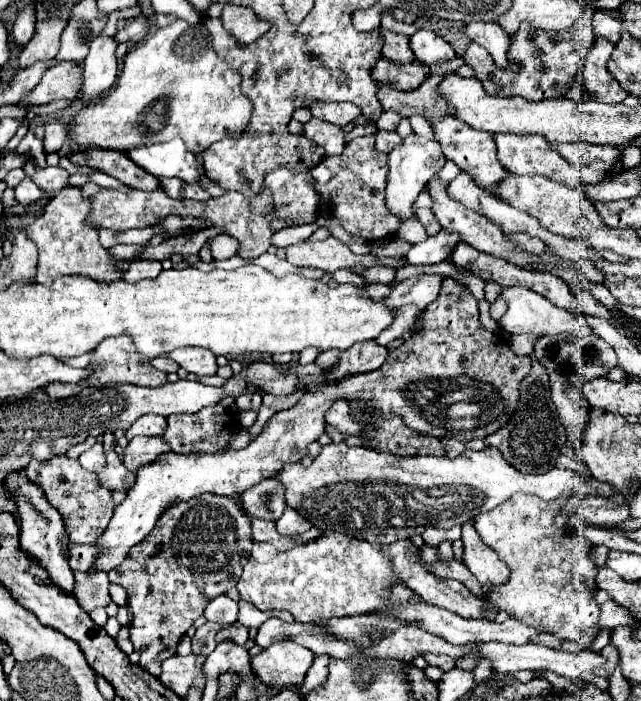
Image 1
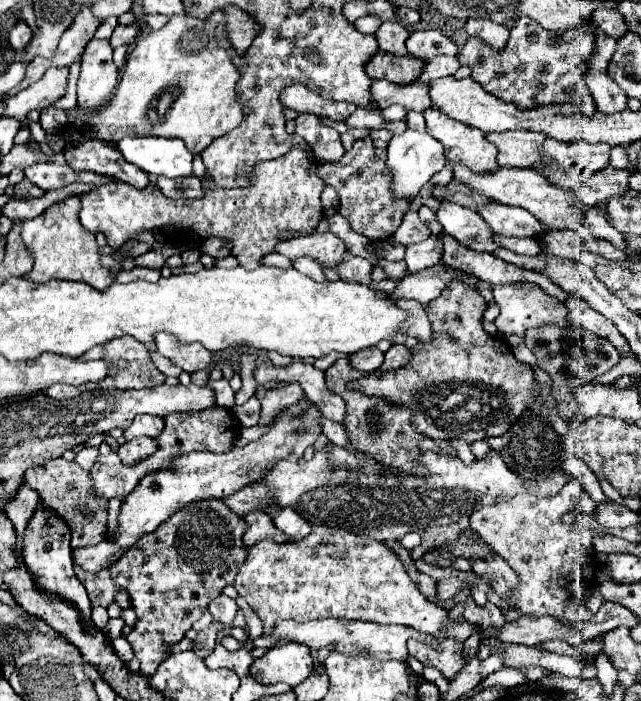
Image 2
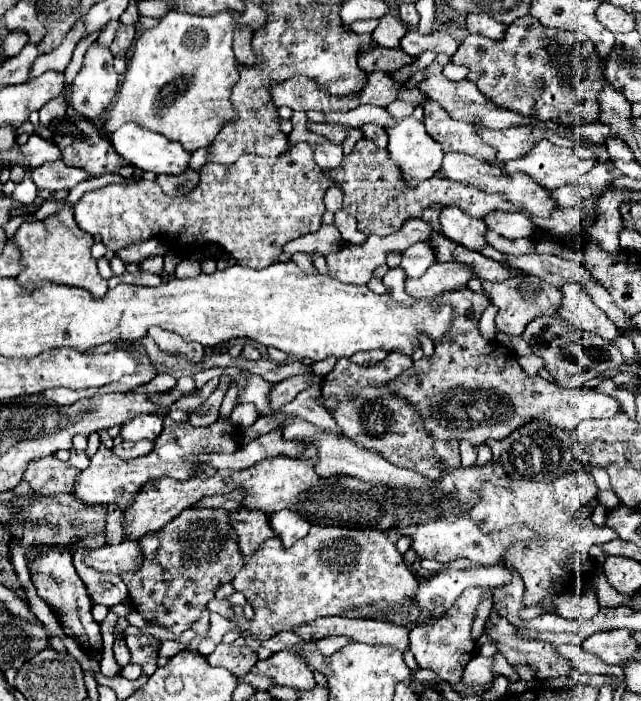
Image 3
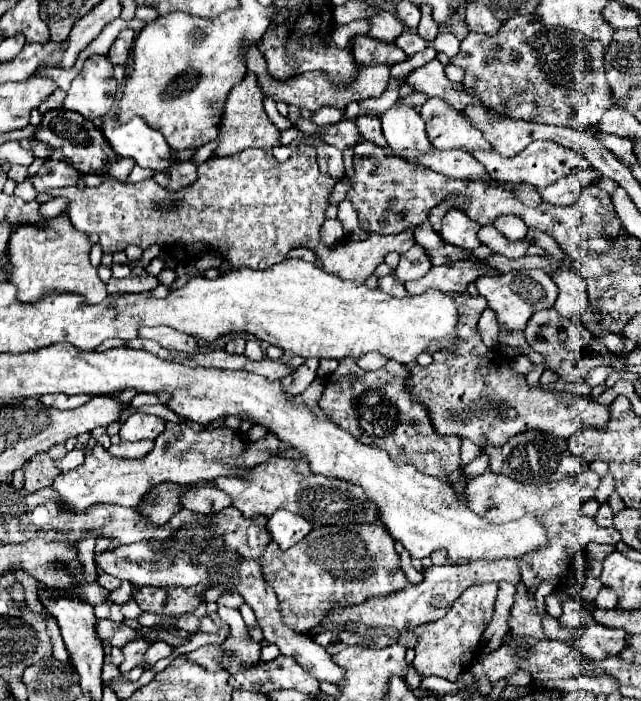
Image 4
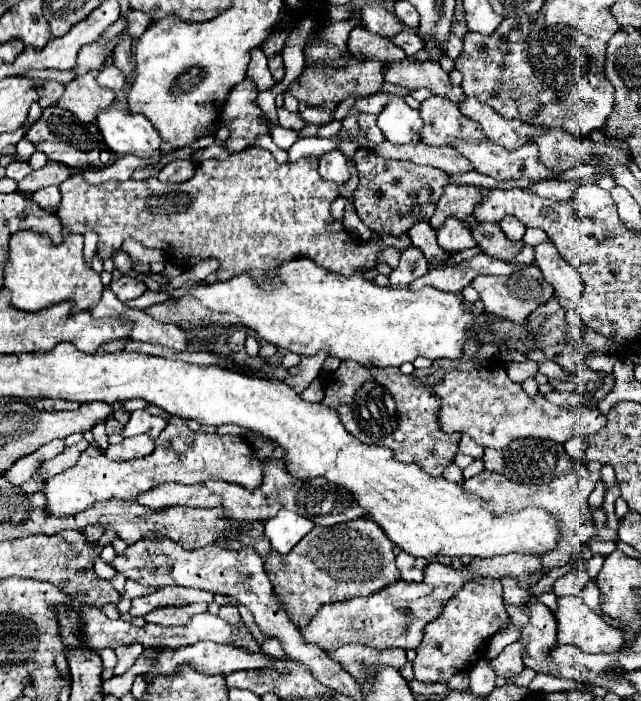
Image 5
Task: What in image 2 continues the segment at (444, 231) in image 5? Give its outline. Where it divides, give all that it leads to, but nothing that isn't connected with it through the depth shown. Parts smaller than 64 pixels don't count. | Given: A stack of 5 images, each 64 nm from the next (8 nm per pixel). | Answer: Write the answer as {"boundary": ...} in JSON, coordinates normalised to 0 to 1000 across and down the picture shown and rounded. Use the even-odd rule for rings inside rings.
{"boundary":[[[690,291],[680,308],[693,331],[727,354],[746,359],[771,359],[777,354],[768,348],[768,328],[761,320],[755,320],[755,311],[749,305],[730,297],[718,297],[715,291]]]}

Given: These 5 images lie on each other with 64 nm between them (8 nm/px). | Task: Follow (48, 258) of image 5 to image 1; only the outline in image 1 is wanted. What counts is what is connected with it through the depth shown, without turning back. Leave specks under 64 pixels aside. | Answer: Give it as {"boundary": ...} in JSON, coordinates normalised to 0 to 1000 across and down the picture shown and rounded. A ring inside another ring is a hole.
{"boundary":[[[103,265],[97,268],[72,294],[69,305],[53,311],[50,320],[41,322],[44,340],[59,354],[59,405],[81,405],[84,397],[94,394],[137,394],[150,402],[178,402],[190,394],[175,377],[175,365],[153,345],[153,328],[137,325],[131,320],[131,308],[137,305],[137,282],[125,277],[125,271]]]}

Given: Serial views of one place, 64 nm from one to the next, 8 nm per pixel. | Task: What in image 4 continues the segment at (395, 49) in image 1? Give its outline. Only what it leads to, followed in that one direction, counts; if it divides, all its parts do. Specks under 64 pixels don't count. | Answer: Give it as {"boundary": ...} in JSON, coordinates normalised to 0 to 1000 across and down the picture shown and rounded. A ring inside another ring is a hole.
{"boundary":[[[593,14],[587,23],[574,26],[574,31],[577,31],[574,51],[599,57],[605,63],[615,60],[618,51],[624,51],[624,46],[630,46],[630,34],[618,23],[612,23],[608,17],[599,17],[599,14]]]}

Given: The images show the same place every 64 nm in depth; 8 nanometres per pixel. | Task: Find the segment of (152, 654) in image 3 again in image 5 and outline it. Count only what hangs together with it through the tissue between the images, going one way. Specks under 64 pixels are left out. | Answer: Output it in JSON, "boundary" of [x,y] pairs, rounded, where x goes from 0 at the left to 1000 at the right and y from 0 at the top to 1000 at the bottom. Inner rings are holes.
{"boundary":[[[209,919],[209,922],[187,922],[181,924],[181,936],[184,936],[184,947],[178,953],[178,961],[193,961],[209,944],[212,939],[222,933],[225,924],[218,924],[218,919]]]}

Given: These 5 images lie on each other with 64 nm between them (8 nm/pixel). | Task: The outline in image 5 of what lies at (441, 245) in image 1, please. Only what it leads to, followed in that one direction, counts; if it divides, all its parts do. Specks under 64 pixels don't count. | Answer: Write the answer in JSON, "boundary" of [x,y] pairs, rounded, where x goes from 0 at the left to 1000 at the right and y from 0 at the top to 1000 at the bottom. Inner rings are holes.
{"boundary":[[[637,354],[627,359],[624,377],[621,382],[615,382],[608,388],[608,408],[637,408],[643,399],[661,394],[668,388],[668,374],[661,371],[661,365],[655,365],[655,359],[649,359],[649,354]]]}

